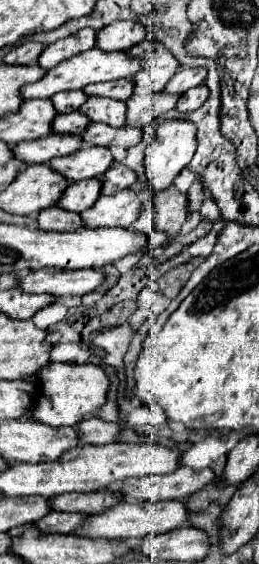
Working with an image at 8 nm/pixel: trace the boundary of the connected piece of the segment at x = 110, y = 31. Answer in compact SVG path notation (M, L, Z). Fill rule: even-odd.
M115 21L97 31L97 35L97 47L105 51L129 51L145 39L147 29L137 21Z

